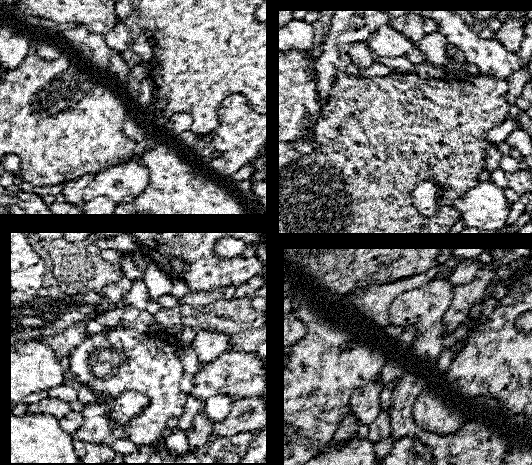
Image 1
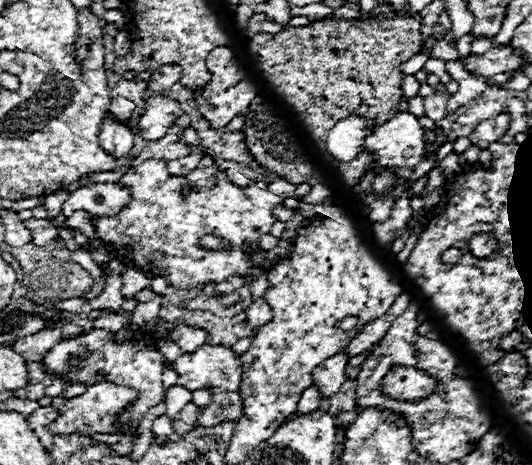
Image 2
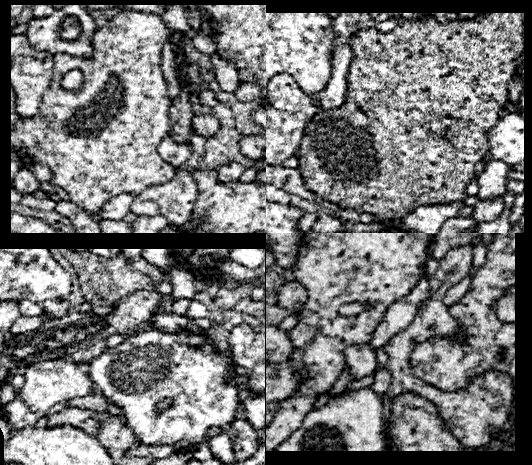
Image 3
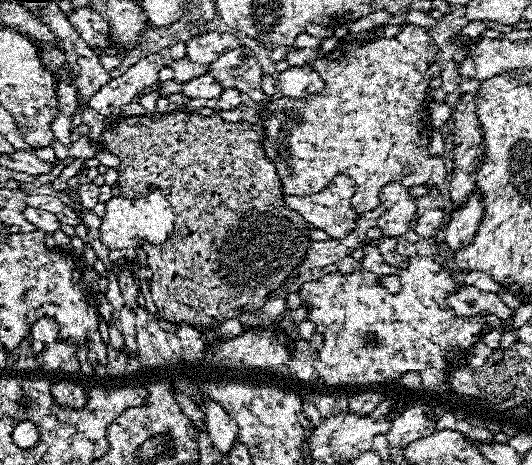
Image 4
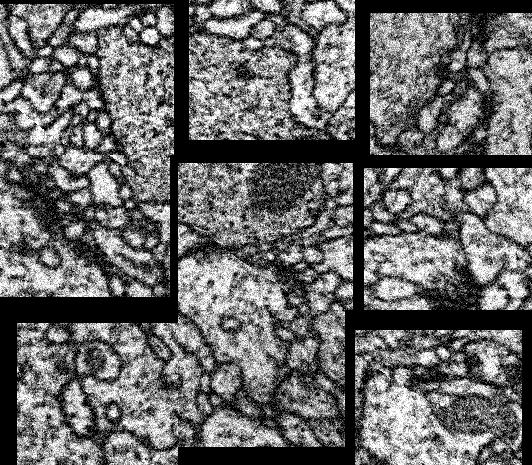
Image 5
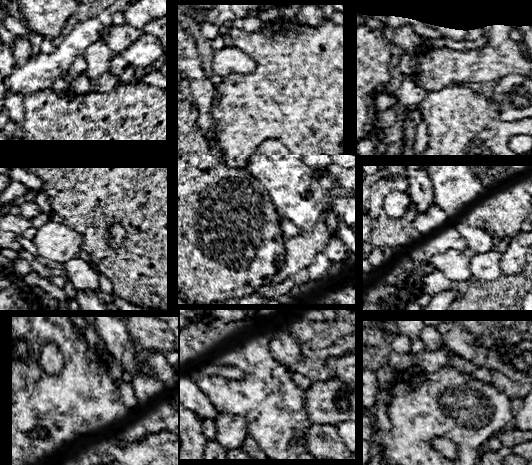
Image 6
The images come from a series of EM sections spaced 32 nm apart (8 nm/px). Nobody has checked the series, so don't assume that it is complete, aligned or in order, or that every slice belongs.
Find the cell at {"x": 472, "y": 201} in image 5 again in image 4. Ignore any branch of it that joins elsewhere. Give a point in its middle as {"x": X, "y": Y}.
{"x": 462, "y": 224}

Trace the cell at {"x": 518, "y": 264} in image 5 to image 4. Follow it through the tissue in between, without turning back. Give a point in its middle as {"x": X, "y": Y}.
{"x": 465, "y": 303}

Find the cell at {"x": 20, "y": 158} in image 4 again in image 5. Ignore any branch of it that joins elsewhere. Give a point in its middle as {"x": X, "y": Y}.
{"x": 43, "y": 93}

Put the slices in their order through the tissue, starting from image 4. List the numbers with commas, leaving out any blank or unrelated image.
4, 2, 1, 6, 3, 5

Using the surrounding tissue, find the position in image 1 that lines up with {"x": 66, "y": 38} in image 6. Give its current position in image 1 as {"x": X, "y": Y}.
{"x": 466, "y": 26}

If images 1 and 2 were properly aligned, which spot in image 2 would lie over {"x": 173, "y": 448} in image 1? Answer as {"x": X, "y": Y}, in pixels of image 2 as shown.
{"x": 160, "y": 438}

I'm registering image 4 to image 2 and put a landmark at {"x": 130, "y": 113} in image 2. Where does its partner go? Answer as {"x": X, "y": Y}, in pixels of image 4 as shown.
{"x": 453, "y": 205}

